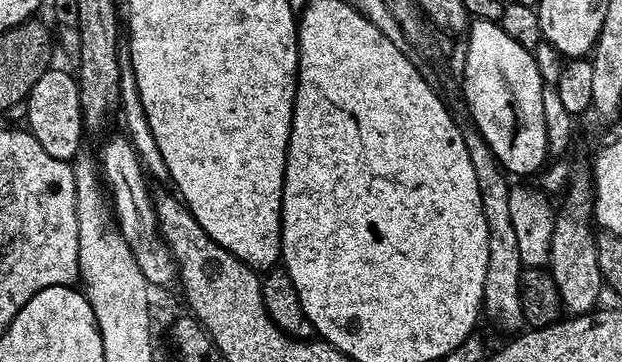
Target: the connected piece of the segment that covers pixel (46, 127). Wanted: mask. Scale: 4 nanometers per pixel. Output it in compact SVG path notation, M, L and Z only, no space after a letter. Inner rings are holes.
M51 68L43 72L31 88L24 103L28 129L35 140L53 158L70 160L76 148L84 141L84 117L81 108L81 92L77 77L66 70Z

